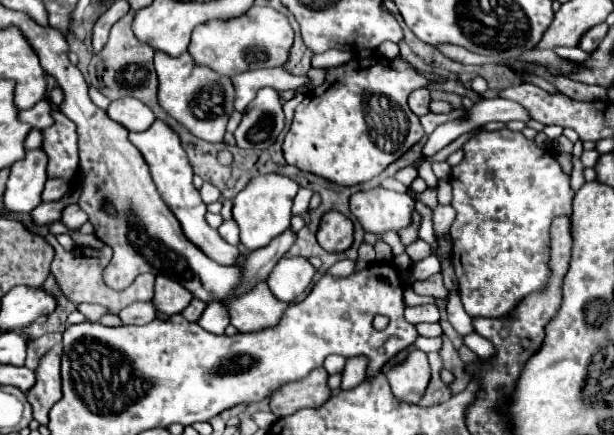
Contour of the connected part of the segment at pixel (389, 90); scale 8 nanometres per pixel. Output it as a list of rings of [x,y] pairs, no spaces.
[[[369,57],[369,59],[353,59],[339,67],[325,69],[325,85],[307,93],[305,99],[297,105],[293,125],[285,135],[283,153],[289,165],[295,165],[303,171],[321,175],[337,185],[355,185],[373,179],[379,175],[389,163],[399,159],[405,151],[409,151],[425,133],[419,117],[409,109],[407,97],[413,89],[425,87],[429,81],[415,71],[405,59],[395,57]]]

